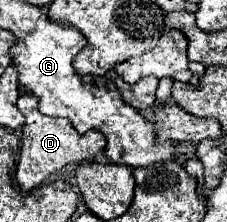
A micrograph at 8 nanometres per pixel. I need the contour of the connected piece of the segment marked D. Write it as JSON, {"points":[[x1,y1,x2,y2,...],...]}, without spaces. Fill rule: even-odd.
{"points":[[24,94,18,98,18,110,24,114,26,124,22,128,22,148,20,160,16,166,16,180,24,192,40,186,52,172,60,170,66,164,92,160,98,152,106,148,106,138,100,130,88,130,86,134,78,134,70,120,52,118,38,112,38,100,32,94]]}

